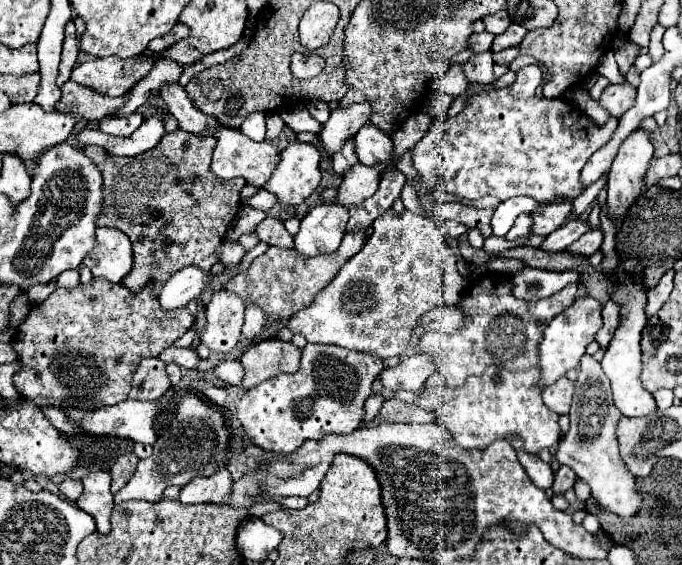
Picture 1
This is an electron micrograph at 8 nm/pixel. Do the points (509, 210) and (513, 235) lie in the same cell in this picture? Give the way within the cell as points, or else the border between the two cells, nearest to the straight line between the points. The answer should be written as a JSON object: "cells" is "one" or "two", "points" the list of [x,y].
{"cells":"two","points":[[505,237],[506,233],[508,233],[508,231],[512,228],[512,225],[514,224],[516,217],[518,217],[520,213],[526,212],[530,214]]}

